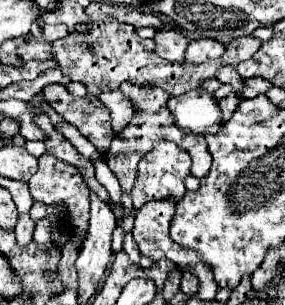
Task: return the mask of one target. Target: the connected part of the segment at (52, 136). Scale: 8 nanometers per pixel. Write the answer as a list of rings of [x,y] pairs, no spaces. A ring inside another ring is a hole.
[[[55,129],[47,135],[47,139],[45,139],[43,143],[45,143],[45,147],[47,147],[47,153],[51,153],[53,157],[57,157],[57,159],[61,159],[61,161],[67,161],[67,163],[71,163],[73,167],[77,167],[77,171],[83,175],[87,187],[89,187],[91,191],[95,191],[103,201],[111,203],[111,209],[115,211],[117,221],[121,223],[121,219],[123,219],[123,209],[119,209],[119,207],[113,205],[113,201],[109,199],[107,189],[95,179],[93,163],[91,163],[89,159],[85,159],[83,155],[79,155],[79,151],[77,151],[77,149],[75,149],[75,147],[59,133],[59,131],[55,131]]]

